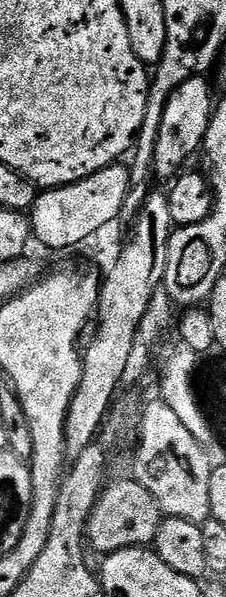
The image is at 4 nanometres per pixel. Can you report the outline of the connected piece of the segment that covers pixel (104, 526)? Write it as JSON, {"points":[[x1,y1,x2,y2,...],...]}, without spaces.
{"points":[[133,478,107,483,102,489,96,506,86,524,86,538,91,549,101,554,119,552,125,548,145,548,153,545,156,530,160,530,164,513,156,498,140,486,140,482]]}

